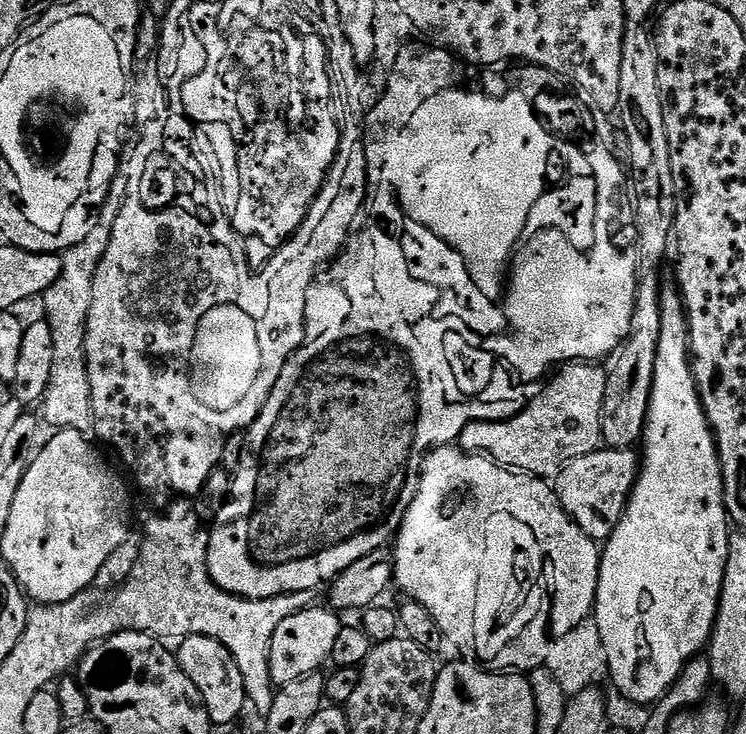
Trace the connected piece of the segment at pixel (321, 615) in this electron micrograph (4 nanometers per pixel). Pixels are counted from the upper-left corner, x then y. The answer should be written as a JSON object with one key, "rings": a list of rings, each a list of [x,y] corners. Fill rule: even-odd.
{"rings":[[[320,607],[303,608],[298,614],[290,614],[290,618],[274,630],[274,642],[270,642],[270,678],[273,684],[295,682],[306,674],[320,672],[323,664],[329,663],[342,621],[335,611]]]}

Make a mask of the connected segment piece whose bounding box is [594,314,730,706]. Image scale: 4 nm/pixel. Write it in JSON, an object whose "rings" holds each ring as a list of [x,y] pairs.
{"rings":[[[665,315],[660,325],[652,393],[642,437],[644,456],[642,452],[642,463],[624,508],[624,516],[600,553],[600,577],[594,609],[602,644],[606,648],[610,684],[630,703],[647,706],[662,699],[689,660],[699,657],[708,647],[720,605],[730,535],[716,440],[708,427],[696,380],[692,377],[687,321],[678,318]]]}

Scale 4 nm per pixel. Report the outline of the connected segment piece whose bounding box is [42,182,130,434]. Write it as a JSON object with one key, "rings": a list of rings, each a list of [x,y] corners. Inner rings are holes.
{"rings":[[[116,182],[112,185],[103,206],[94,220],[94,227],[83,244],[63,253],[61,276],[42,296],[43,319],[48,321],[50,334],[54,334],[54,367],[50,370],[50,386],[42,401],[45,425],[58,429],[69,428],[85,434],[95,433],[96,418],[92,414],[90,378],[86,362],[86,330],[90,314],[90,298],[94,294],[94,274],[102,254],[106,254],[108,239],[112,236],[114,222],[129,199],[129,185]]]}

